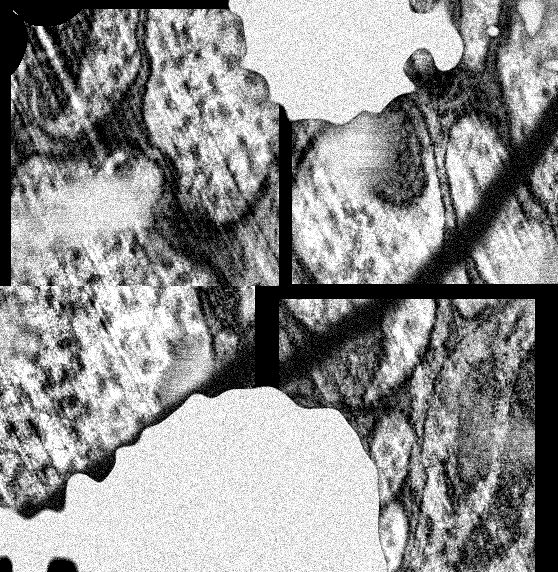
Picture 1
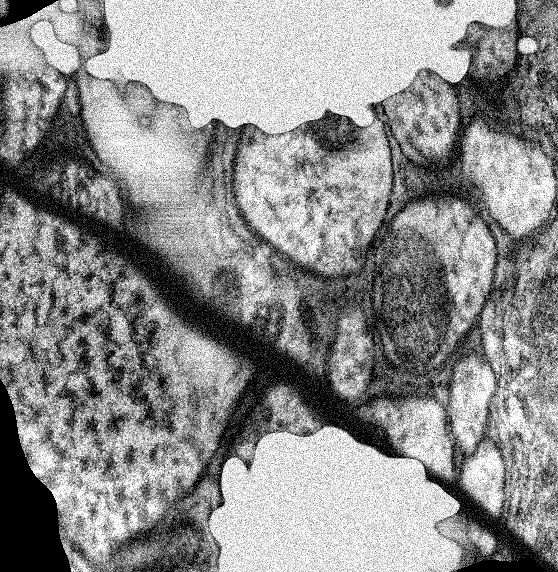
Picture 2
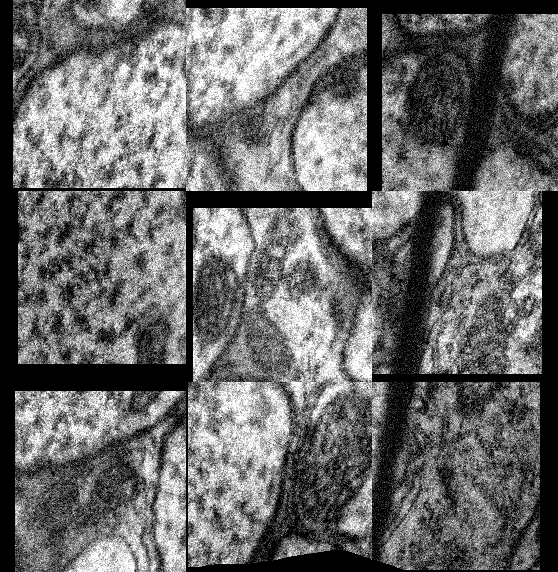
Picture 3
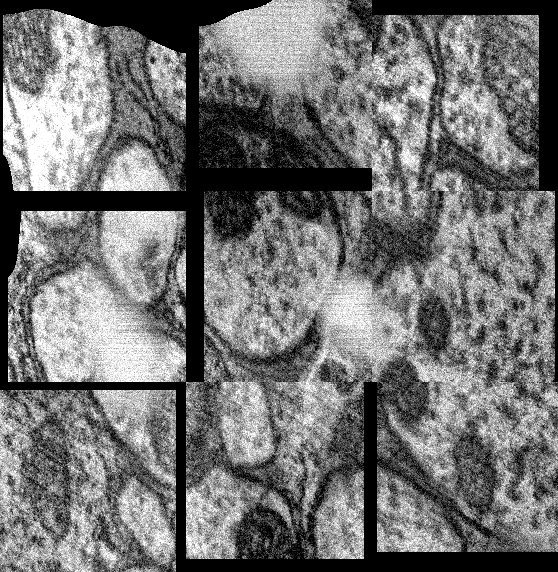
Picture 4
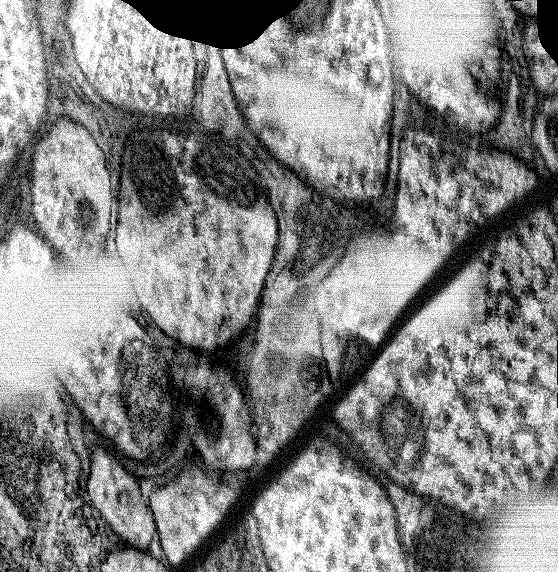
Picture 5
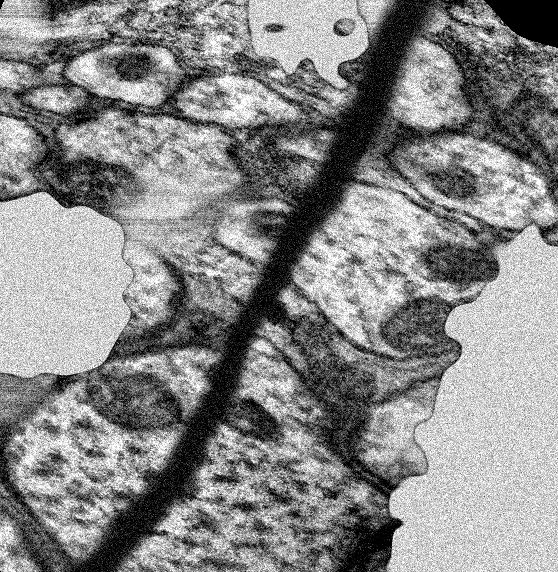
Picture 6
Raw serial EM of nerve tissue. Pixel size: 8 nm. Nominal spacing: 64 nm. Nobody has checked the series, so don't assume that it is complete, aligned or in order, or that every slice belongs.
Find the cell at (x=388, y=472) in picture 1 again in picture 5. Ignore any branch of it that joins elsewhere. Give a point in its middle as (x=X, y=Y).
(x=116, y=494)

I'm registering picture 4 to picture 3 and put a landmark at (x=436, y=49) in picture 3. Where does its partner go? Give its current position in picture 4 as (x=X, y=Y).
(x=225, y=126)

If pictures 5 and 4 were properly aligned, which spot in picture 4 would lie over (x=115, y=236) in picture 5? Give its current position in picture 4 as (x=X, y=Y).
(x=177, y=268)

